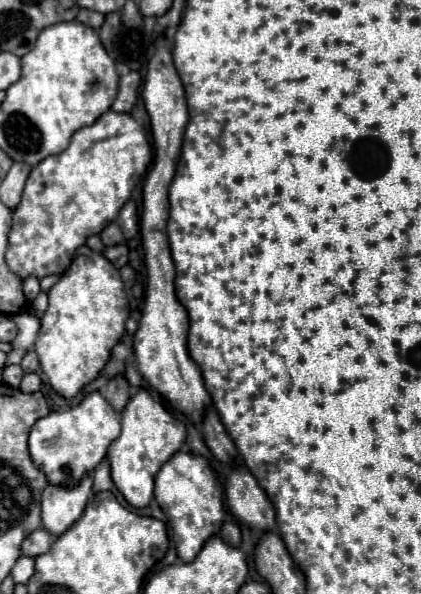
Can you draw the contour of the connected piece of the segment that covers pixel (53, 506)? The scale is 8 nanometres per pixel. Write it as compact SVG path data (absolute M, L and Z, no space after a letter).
M85 477L75 489L47 485L41 501L43 529L55 537L65 533L65 529L69 529L69 525L73 525L73 521L77 521L77 517L81 517L85 511L85 505L91 497L91 487L93 477Z

